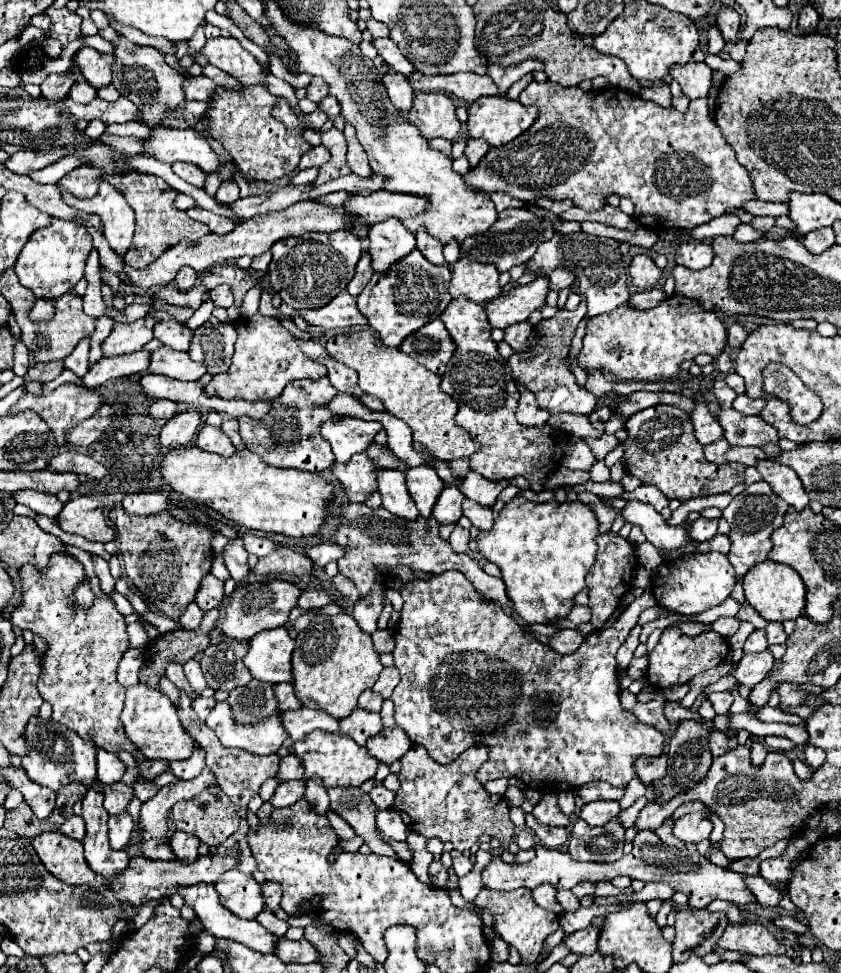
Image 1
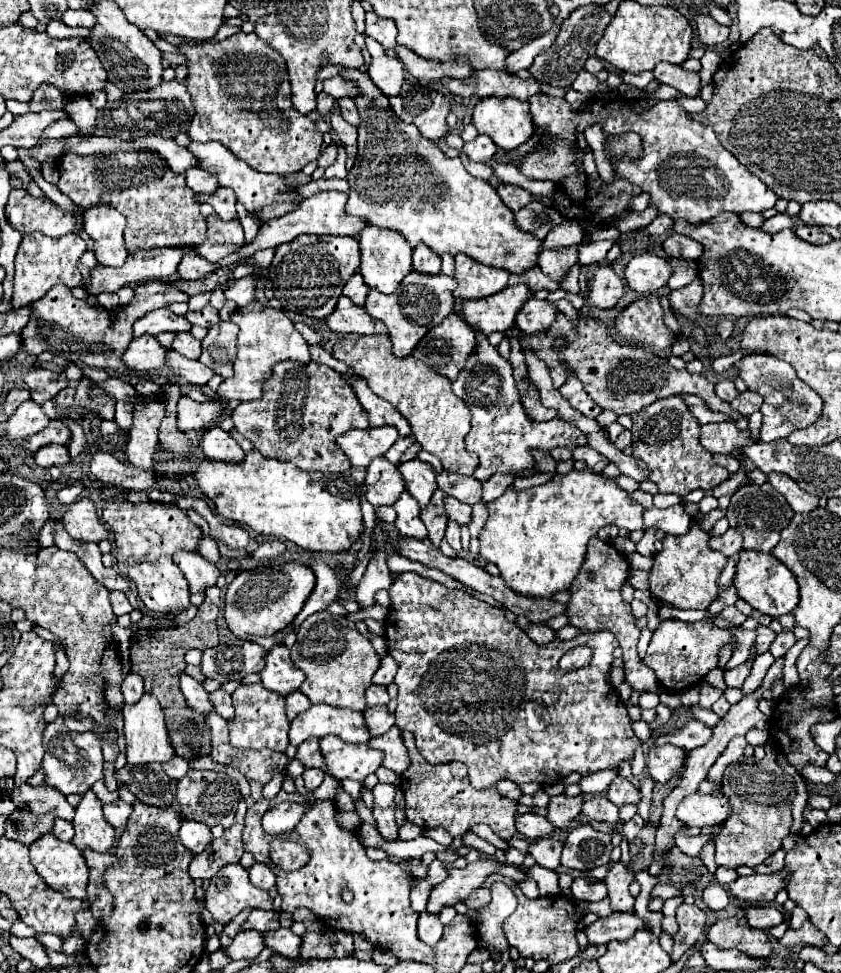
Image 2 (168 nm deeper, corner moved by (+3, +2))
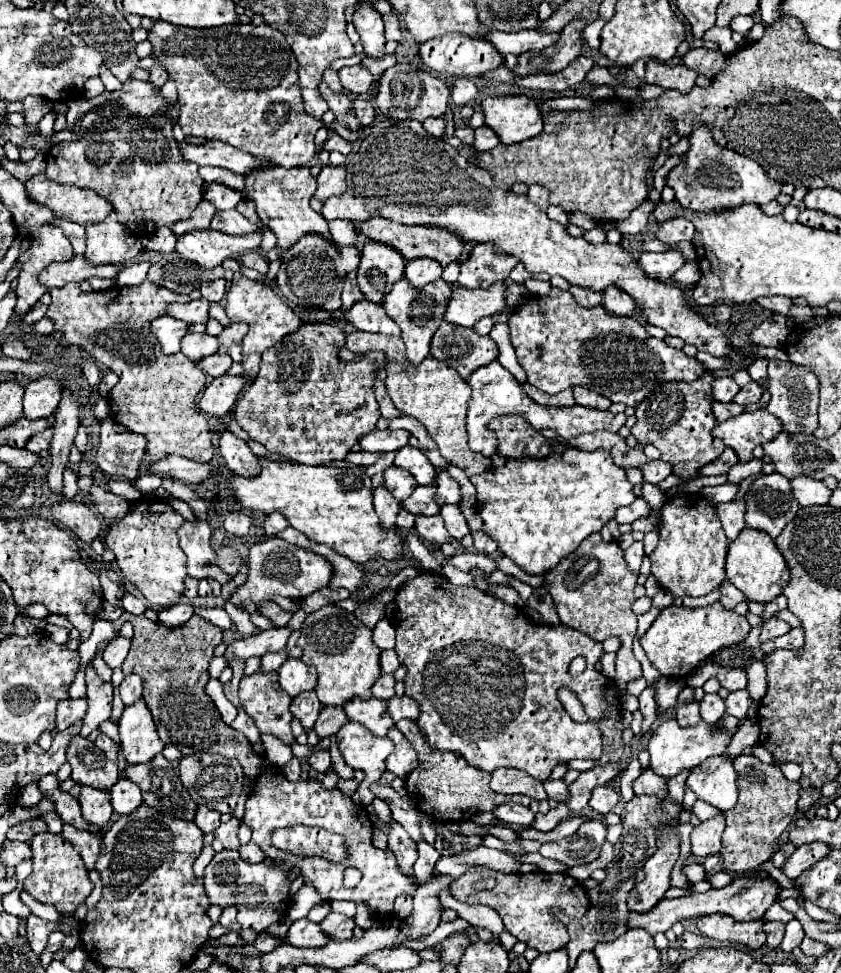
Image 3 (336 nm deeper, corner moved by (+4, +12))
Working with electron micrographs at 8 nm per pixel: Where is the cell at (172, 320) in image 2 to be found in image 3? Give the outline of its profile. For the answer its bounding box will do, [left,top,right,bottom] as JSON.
[166,298,208,324]

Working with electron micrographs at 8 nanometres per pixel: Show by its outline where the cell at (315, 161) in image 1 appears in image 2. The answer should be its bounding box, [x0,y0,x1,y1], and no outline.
[319,144,337,168]

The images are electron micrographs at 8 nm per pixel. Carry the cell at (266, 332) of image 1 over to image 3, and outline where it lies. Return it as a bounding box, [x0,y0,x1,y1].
[226,272,302,382]

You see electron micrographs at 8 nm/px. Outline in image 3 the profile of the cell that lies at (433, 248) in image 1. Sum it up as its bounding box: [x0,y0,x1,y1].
[406,258,444,288]

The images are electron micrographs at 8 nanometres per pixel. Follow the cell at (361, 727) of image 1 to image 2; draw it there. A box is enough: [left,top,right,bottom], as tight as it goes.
[365,706,395,736]

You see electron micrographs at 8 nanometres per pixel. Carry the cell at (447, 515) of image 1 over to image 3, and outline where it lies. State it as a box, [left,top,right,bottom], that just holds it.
[400,484,440,516]

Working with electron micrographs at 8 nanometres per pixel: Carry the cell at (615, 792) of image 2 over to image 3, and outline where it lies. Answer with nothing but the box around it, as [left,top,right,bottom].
[632,768,666,800]

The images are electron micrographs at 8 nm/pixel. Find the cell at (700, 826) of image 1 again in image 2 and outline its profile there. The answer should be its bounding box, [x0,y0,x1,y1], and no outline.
[677,792,731,826]

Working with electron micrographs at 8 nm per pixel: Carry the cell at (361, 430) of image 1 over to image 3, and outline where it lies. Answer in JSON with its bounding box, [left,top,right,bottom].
[358,430,410,452]

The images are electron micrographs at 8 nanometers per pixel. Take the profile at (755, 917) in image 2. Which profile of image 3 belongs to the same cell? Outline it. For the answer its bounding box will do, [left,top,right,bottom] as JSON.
[628,876,778,934]

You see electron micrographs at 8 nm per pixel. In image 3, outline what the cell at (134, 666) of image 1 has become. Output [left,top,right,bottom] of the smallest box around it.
[120,674,142,706]

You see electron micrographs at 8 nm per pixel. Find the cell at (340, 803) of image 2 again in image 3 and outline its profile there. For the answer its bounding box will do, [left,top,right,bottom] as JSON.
[312,706,348,738]

